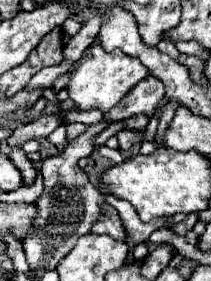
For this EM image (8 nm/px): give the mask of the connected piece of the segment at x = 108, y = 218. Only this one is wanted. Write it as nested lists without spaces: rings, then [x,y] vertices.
[[[108,204],[104,206],[104,216],[102,216],[102,220],[94,224],[92,232],[94,232],[94,234],[108,234],[108,236],[112,236],[112,238],[116,238],[116,240],[126,240],[126,232],[124,232],[122,218],[120,218],[120,214],[116,212],[116,208],[112,208],[112,206],[108,206]]]

